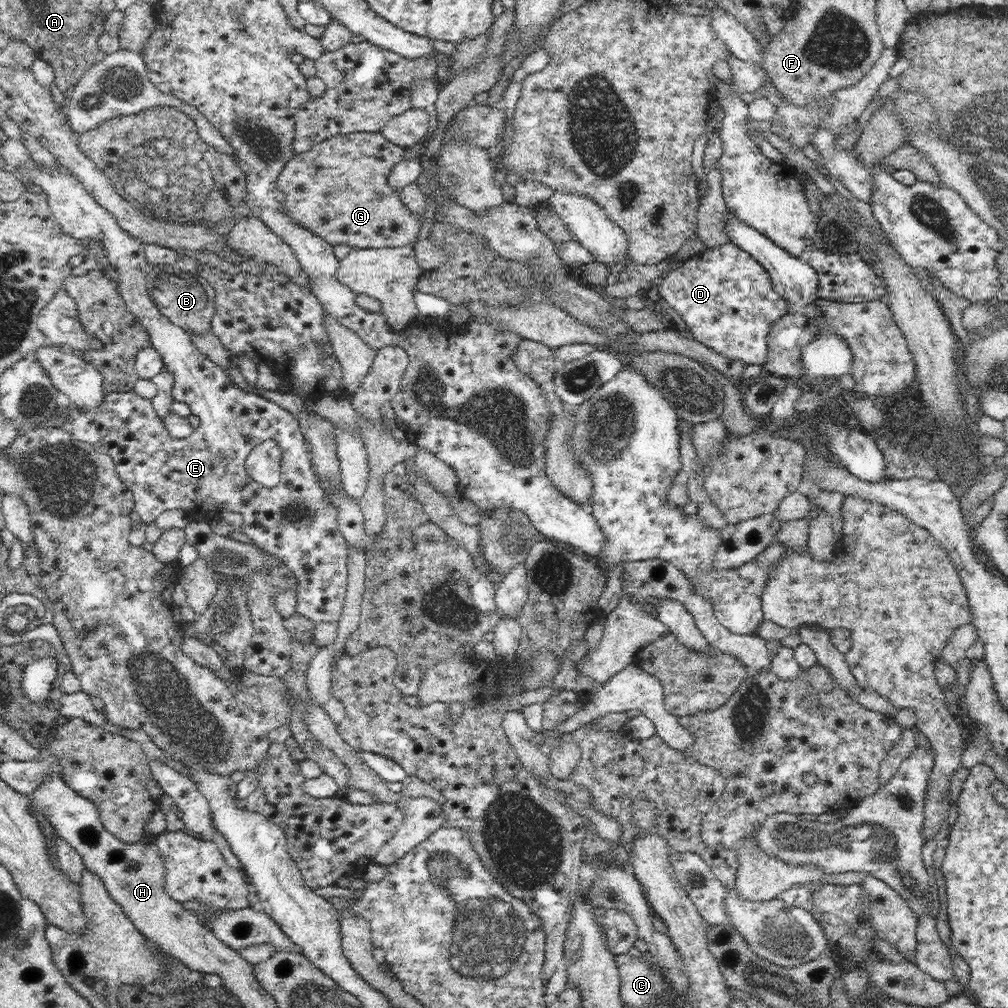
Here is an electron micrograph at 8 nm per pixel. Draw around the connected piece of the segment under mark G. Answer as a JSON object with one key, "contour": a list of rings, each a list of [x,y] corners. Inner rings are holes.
{"contour":[[[380,132],[376,133],[351,133],[351,134],[338,134],[335,137],[328,138],[318,144],[315,144],[306,150],[306,152],[295,153],[292,158],[286,163],[286,166],[283,166],[282,172],[280,172],[276,185],[281,192],[284,192],[286,196],[285,208],[284,211],[298,223],[300,226],[306,227],[308,230],[312,230],[316,236],[324,239],[324,241],[330,243],[332,246],[336,244],[347,244],[356,249],[363,248],[384,248],[384,247],[398,247],[406,246],[411,244],[416,240],[418,236],[418,231],[422,226],[422,216],[416,216],[412,214],[412,211],[400,201],[400,190],[396,191],[390,188],[388,185],[388,175],[390,170],[396,164],[396,166],[403,165],[406,161],[404,159],[404,151],[406,147],[394,144],[393,142],[388,141]]]}

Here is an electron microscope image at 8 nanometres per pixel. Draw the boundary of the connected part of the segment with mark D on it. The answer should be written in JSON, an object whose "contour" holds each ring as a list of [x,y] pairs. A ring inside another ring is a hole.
{"contour":[[[732,241],[683,261],[678,268],[668,271],[657,289],[684,319],[692,338],[746,365],[764,366],[770,326],[788,313],[788,303],[772,287],[768,271]]]}

